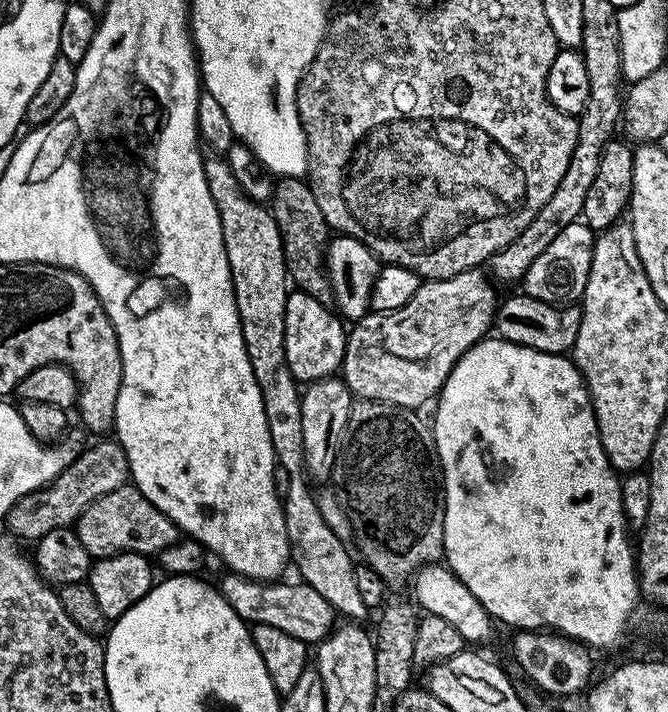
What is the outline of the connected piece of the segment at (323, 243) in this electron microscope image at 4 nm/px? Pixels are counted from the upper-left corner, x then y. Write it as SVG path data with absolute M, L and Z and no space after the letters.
M277 179L272 190L270 211L280 231L280 237L284 240L284 260L288 263L289 281L299 291L331 309L335 305L335 296L325 268L325 248L330 241L330 229L326 218L322 218L322 210L314 199L307 179Z

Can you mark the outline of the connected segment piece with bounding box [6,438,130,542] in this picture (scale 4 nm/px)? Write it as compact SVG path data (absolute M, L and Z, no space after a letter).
M100 438L97 444L89 443L73 464L66 466L58 478L54 478L44 488L26 494L14 502L9 510L6 523L7 531L21 541L39 542L50 530L59 528L72 528L76 520L102 494L110 494L110 490L118 490L123 484L129 483L130 473L128 459L124 447L115 439Z

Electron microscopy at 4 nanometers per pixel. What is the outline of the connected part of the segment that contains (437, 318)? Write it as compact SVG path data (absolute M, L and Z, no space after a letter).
M480 270L454 274L454 278L445 280L426 280L421 283L418 294L414 294L414 298L406 302L406 306L393 312L369 311L361 320L353 323L347 329L342 365L342 379L352 396L393 404L399 408L420 410L428 399L431 401L439 393L450 370L456 365L458 358L462 358L466 349L473 348L489 335L498 307L498 295L496 296L491 283L493 281Z

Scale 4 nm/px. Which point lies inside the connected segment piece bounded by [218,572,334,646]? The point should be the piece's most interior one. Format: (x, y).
(298, 609)

